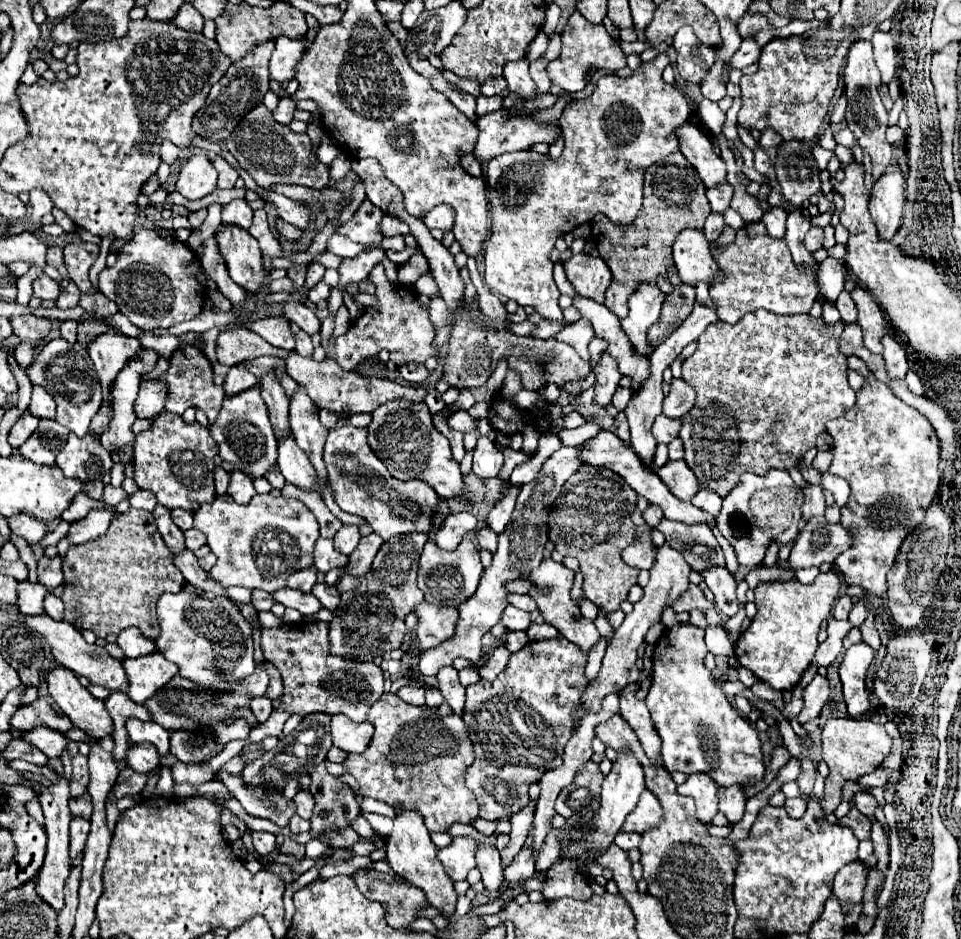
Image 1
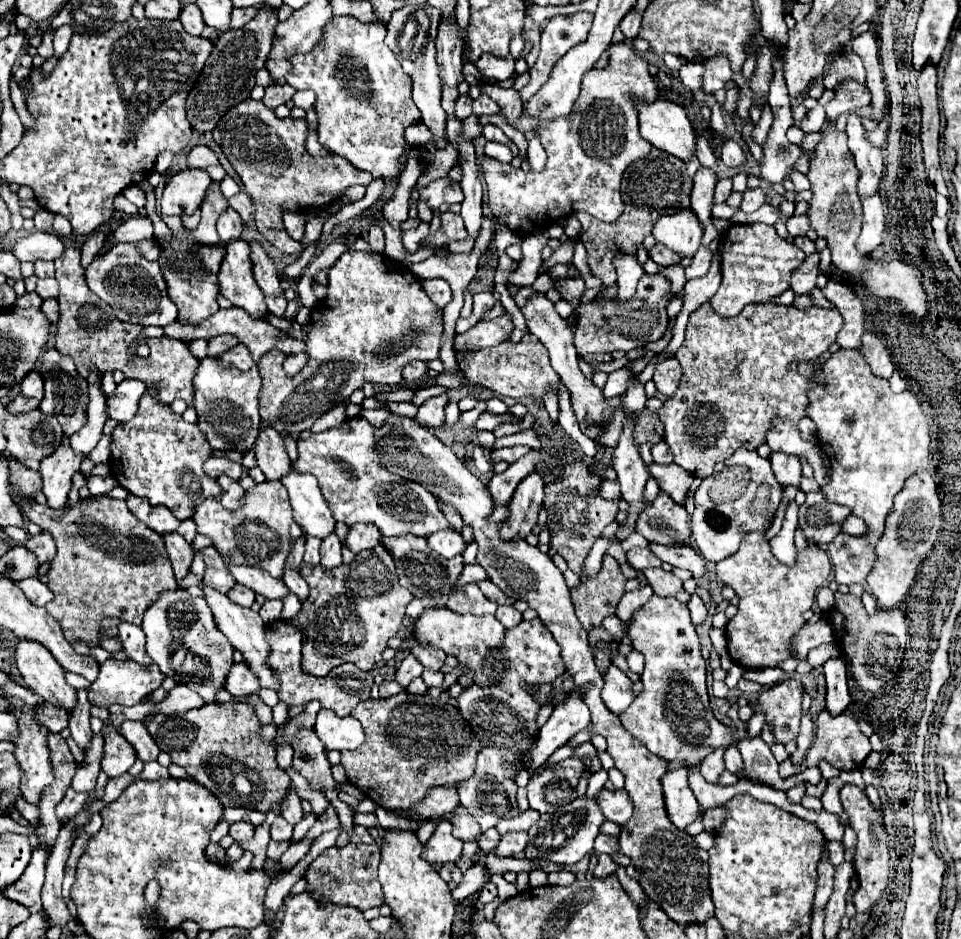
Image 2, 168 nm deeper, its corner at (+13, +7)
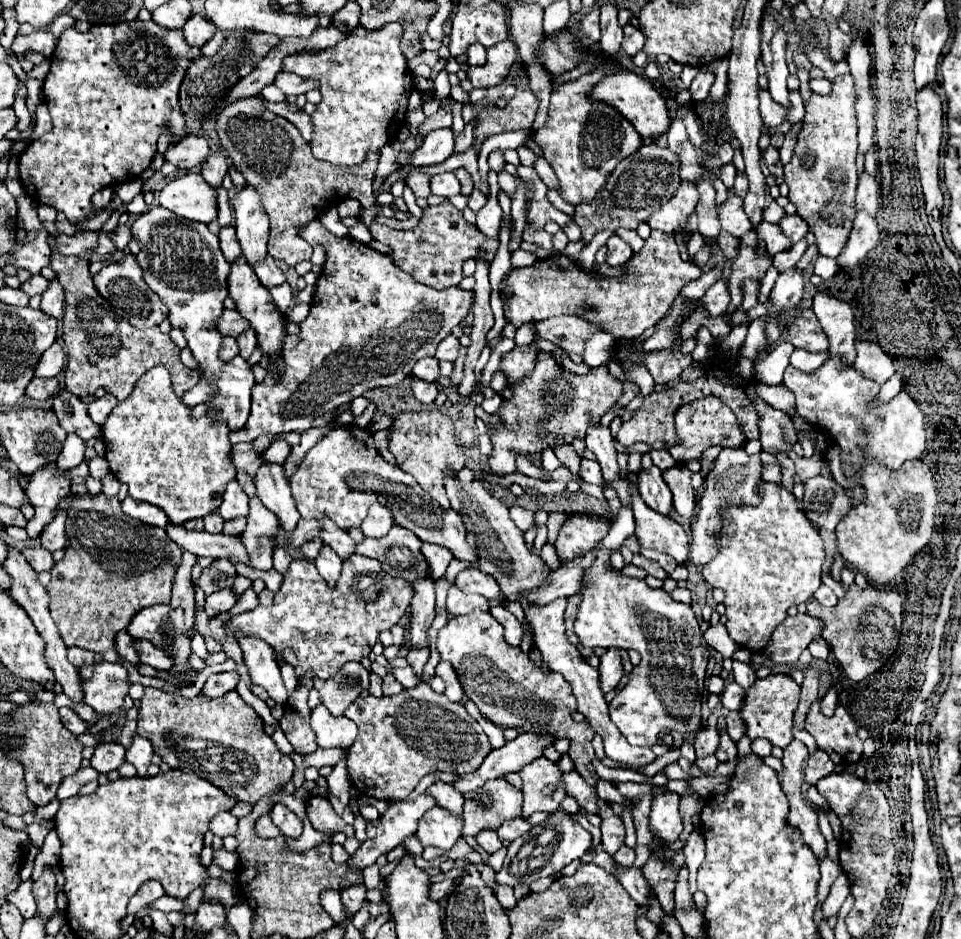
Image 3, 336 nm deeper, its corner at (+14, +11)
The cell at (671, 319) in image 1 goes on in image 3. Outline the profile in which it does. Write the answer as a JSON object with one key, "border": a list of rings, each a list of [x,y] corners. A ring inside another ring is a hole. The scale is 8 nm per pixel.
{"border":[[[553,316],[549,320],[541,320],[533,324],[533,336],[537,340],[553,342],[555,346],[561,346],[569,352],[583,352],[583,342],[593,334],[601,332],[599,328],[593,328],[593,324],[585,324],[585,320],[577,316]]]}

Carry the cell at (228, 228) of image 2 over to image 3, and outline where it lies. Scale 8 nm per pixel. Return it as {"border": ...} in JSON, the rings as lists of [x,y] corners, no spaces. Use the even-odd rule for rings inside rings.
{"border":[[[227,226],[227,228],[221,228],[219,232],[219,242],[221,242],[221,252],[225,256],[225,260],[229,264],[233,264],[243,252],[241,252],[241,246],[239,246],[239,240],[235,236],[235,228],[233,226]]]}

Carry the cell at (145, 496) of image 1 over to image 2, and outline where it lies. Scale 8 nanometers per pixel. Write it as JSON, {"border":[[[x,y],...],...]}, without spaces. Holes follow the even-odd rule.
{"border":[[[128,494],[126,504],[128,504],[130,512],[132,512],[140,522],[144,522],[148,528],[152,528],[152,530],[158,532],[158,534],[174,532],[174,530],[178,528],[178,524],[180,524],[180,520],[178,520],[168,508],[152,506],[148,500],[142,500],[140,496]]]}

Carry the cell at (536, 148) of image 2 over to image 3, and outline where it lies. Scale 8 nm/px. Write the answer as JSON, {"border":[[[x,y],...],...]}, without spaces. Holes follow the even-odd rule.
{"border":[[[539,156],[539,158],[537,158],[535,170],[537,170],[537,174],[541,176],[541,180],[547,184],[547,188],[551,188],[551,190],[557,190],[557,188],[559,188],[559,180],[557,180],[557,176],[555,176],[553,168],[549,166],[549,162],[547,162],[543,156]]]}

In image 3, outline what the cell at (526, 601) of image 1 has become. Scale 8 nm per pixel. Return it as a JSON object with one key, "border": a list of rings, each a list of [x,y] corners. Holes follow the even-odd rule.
{"border":[[[477,566],[465,568],[461,574],[457,574],[455,586],[463,592],[477,592],[491,602],[501,600],[501,590],[497,588],[497,582],[491,576],[483,574]]]}

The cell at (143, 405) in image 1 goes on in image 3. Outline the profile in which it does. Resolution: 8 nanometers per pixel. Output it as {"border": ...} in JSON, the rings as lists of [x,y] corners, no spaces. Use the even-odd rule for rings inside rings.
{"border":[[[105,394],[103,398],[97,398],[97,400],[93,400],[93,402],[89,404],[87,414],[91,416],[91,420],[93,420],[95,424],[103,426],[103,424],[105,424],[105,418],[109,416],[109,412],[111,412],[115,406],[117,406],[117,400],[113,400],[113,396]]]}

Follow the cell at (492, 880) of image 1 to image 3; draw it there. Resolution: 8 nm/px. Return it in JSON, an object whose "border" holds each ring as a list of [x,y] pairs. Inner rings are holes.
{"border":[[[437,780],[437,782],[433,782],[433,784],[427,788],[427,794],[433,796],[435,802],[437,802],[441,808],[445,808],[445,810],[449,810],[449,812],[453,812],[453,814],[461,814],[463,794],[457,792],[451,784],[445,784],[445,782]]]}

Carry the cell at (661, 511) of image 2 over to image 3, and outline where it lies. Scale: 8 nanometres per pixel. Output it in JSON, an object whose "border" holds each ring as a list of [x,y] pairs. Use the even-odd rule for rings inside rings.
{"border":[[[651,466],[649,470],[639,470],[637,486],[639,486],[641,498],[649,508],[653,508],[655,512],[661,512],[663,516],[669,516],[669,512],[673,510],[673,498],[659,468]]]}

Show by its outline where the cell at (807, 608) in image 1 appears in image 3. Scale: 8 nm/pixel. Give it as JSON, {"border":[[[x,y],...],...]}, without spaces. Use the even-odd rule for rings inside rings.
{"border":[[[761,482],[757,486],[761,502],[757,506],[731,504],[721,512],[721,536],[717,540],[717,556],[703,566],[701,574],[709,586],[723,588],[723,604],[727,608],[727,632],[741,646],[751,652],[761,652],[771,632],[787,618],[787,610],[801,602],[807,602],[813,592],[821,586],[821,568],[825,560],[823,540],[819,532],[809,524],[805,512],[799,508],[793,492],[785,490],[781,484]]]}

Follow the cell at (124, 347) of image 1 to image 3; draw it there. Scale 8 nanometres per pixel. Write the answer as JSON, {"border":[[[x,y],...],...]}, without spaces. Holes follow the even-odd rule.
{"border":[[[67,434],[61,456],[57,458],[57,468],[59,470],[73,470],[75,466],[79,466],[85,460],[83,452],[85,452],[85,442],[77,440],[77,436],[73,436],[73,434]]]}

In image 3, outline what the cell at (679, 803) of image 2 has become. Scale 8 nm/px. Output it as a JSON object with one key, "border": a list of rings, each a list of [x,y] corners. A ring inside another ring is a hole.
{"border":[[[669,792],[653,798],[649,828],[661,844],[673,844],[679,838],[683,830],[679,814],[679,794]]]}

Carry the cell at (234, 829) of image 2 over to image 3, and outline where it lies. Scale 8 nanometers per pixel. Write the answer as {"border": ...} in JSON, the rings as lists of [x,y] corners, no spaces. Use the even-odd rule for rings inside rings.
{"border":[[[219,812],[217,816],[213,816],[213,820],[209,822],[209,830],[215,836],[231,836],[237,828],[237,818],[231,812]]]}

